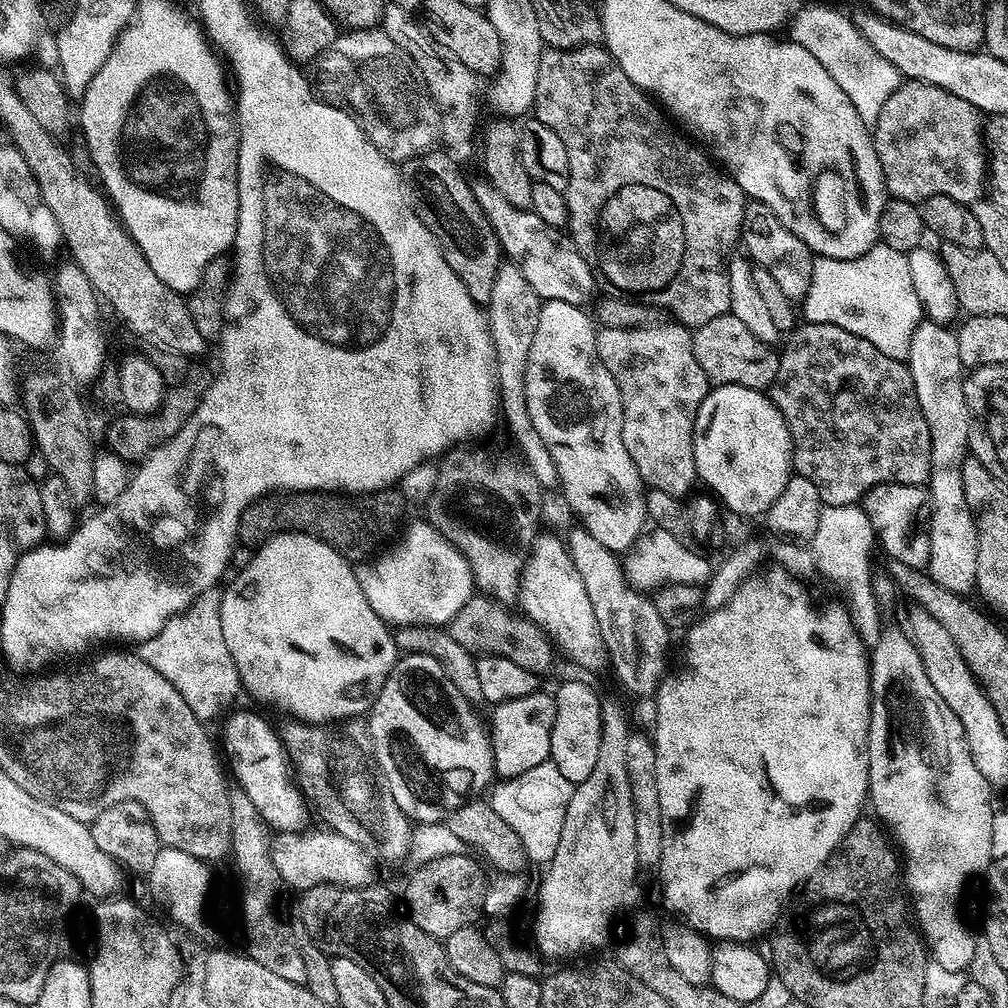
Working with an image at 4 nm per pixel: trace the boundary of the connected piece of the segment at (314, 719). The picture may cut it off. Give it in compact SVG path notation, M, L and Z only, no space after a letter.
M287 532L261 544L253 551L250 564L245 569L237 571L233 576L233 580L228 584L228 589L225 587L222 592L220 612L222 635L225 638L227 659L234 672L234 667L236 667L236 672L240 675L245 690L258 703L269 704L270 707L285 712L288 718L295 718L305 724L330 724L363 717L371 709L376 695L380 693L386 678L392 673L398 653L392 637L393 629L385 624L382 618L378 618L378 614L374 614L374 610L370 610L370 602L366 602L366 594L362 594L362 586L358 586L355 567L346 558L342 558L342 554L338 554L338 550L326 546L326 542L322 542L318 538L310 538L306 534Z

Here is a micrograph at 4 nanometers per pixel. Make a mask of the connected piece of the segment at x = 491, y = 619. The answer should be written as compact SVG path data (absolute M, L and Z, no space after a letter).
M473 594L454 614L454 618L446 625L448 633L454 642L460 643L465 650L479 658L481 656L501 656L510 658L510 662L518 662L518 666L526 666L526 670L537 674L544 671L552 664L554 649L552 641L533 620L522 614L515 616L511 607L505 606L490 596Z

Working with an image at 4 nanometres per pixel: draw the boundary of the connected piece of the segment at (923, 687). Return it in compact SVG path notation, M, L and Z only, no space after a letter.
M881 627L878 642L871 645L870 648L870 671L872 674L872 709L868 723L868 800L870 808L877 812L875 815L878 817L879 823L887 829L891 839L895 841L902 853L902 878L912 903L917 927L931 959L952 972L964 972L967 971L970 959L974 954L977 937L970 932L962 918L962 902L968 880L975 875L976 877L981 875L993 861L991 820L994 813L994 806L992 806L994 789L986 782L986 778L982 778L978 766L974 766L974 758L970 758L970 750L962 722L954 714L954 710L950 710L950 706L946 706L946 702L942 702L942 694L938 694L938 690L934 690L934 686L930 683L930 677L926 674L926 666L922 666L922 658L903 627Z

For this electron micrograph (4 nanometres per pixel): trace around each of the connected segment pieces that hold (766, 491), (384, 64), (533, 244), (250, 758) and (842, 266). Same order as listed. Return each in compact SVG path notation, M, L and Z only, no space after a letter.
M721 384L709 391L696 415L694 462L697 477L701 481L705 480L713 488L711 491L727 511L737 512L739 516L745 518L763 517L774 502L774 498L782 494L782 486L786 486L789 476L794 472L790 430L775 404L761 389Z
M379 27L357 28L337 35L336 40L330 42L330 46L326 46L326 50L322 50L320 57L315 60L315 68L315 91L329 104L351 112L360 123L360 131L368 143L375 146L386 160L403 162L421 156L441 143L440 112L432 101L414 58L410 58L410 54Z
M481 182L480 185L477 183L473 192L483 212L488 215L503 253L519 266L523 277L540 298L543 301L585 305L594 286L596 287L596 279L592 268L578 253L571 237L565 231L547 225L542 218L531 212L531 209L511 206L510 202L487 182Z
M236 712L224 724L224 748L232 756L235 783L258 806L258 814L262 814L269 829L277 833L301 831L307 825L304 823L309 805L290 771L290 757L284 750L281 733L277 729L275 732L256 712Z
M883 242L866 250L866 254L849 260L816 256L812 262L810 290L806 290L802 301L802 316L810 324L842 326L842 330L850 330L850 334L858 334L858 338L874 342L882 354L890 354L890 358L902 361L907 361L916 327L925 319L924 307L918 302L918 293L914 290L912 267L907 255L898 250L890 250L890 246Z

